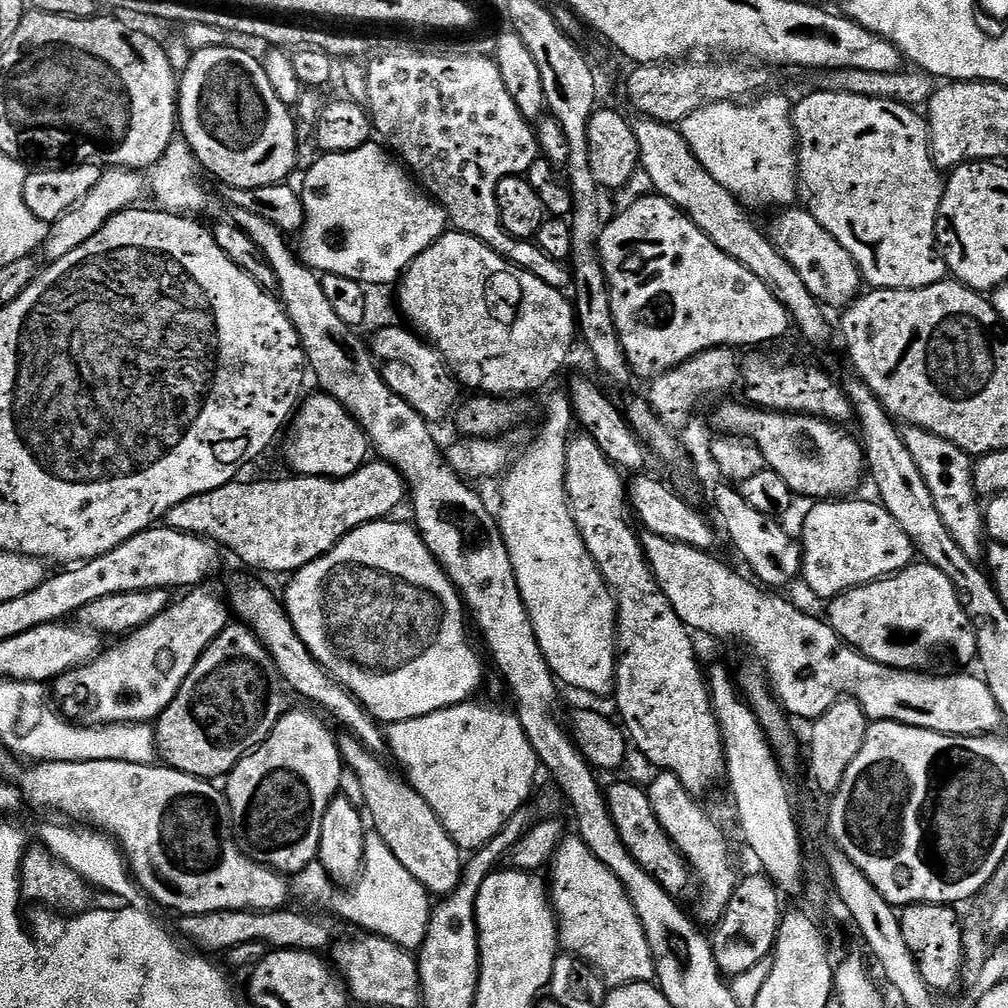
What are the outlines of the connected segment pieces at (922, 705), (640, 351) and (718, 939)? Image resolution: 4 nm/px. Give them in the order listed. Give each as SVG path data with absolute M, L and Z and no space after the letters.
M645 535L642 540L644 553L648 559L648 566L654 578L658 582L658 586L662 590L662 594L666 594L666 598L670 602L670 606L674 606L674 614L678 614L678 618L682 618L682 622L693 633L705 632L708 636L717 636L720 640L737 640L740 644L745 644L754 655L760 659L759 667L762 669L765 676L768 677L769 685L772 689L773 696L780 702L780 707L784 709L789 717L797 716L800 720L811 722L817 720L822 714L826 714L826 710L830 710L830 706L834 706L834 702L845 698L854 698L862 706L862 710L867 714L869 721L889 720L890 722L898 722L906 726L914 726L915 728L925 728L931 732L941 732L942 734L950 734L951 736L987 736L996 734L1001 731L1000 723L1002 717L998 702L994 702L994 694L990 694L987 682L979 675L976 676L924 676L920 670L905 670L902 668L891 668L885 664L874 662L870 658L866 658L862 653L855 652L850 645L845 644L844 639L839 636L827 619L810 617L802 611L796 609L788 598L783 595L775 596L775 591L769 590L767 587L761 586L755 579L743 576L740 572L735 572L728 564L723 564L718 557L711 551L704 551L700 548L695 548L692 545L683 544L680 541L668 540L665 537L654 535Z
M659 194L645 195L633 199L631 203L633 204L629 208L622 209L609 224L607 221L601 227L598 251L600 260L604 263L604 273L608 279L610 310L614 316L614 326L618 332L618 338L622 342L622 350L626 354L628 364L637 377L648 376L647 378L655 378L661 376L670 370L674 370L682 362L686 362L711 348L732 348L737 346L736 344L764 346L760 344L768 344L771 340L776 340L779 336L786 335L788 328L790 332L788 311L784 309L782 302L778 302L778 298L774 298L774 294L770 294L766 282L762 282L762 278L754 278L754 274L750 274L750 270L746 270L746 266L742 265L741 262L735 261L734 258L728 257L722 250L718 250L718 246L714 246L714 242L710 242L710 238L706 238L706 234L702 234L702 230L686 213L681 212L676 205L671 204L665 196Z
M757 874L748 876L745 880L743 877L737 883L724 911L724 917L715 925L713 932L716 933L711 933L710 936L714 962L725 977L740 976L743 972L758 967L760 963L763 965L771 957L782 915L780 899L782 894L769 876Z

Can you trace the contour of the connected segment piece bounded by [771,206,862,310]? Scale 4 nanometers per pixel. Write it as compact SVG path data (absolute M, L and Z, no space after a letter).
M790 206L779 211L776 216L771 232L772 241L786 262L798 270L798 278L806 282L806 290L810 290L810 294L814 294L814 298L829 309L840 310L851 304L861 291L862 277L846 246L837 242L803 207Z

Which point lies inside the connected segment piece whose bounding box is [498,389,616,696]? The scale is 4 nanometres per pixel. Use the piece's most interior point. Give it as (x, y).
(572, 610)

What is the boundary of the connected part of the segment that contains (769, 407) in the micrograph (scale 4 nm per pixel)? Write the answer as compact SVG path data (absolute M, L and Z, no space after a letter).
M752 350L748 357L741 359L738 364L738 380L744 384L743 399L749 405L765 409L769 412L792 412L795 416L817 416L819 420L828 420L837 426L847 425L847 420L853 419L852 405L844 395L843 387L835 384L820 368L807 368L804 364L775 364L763 356L763 351Z

